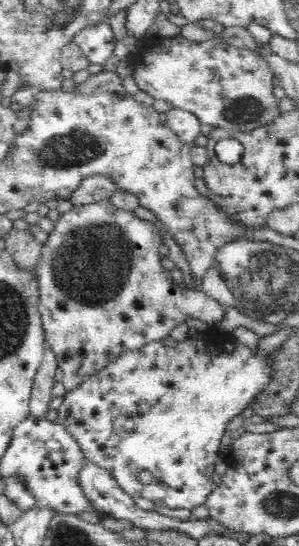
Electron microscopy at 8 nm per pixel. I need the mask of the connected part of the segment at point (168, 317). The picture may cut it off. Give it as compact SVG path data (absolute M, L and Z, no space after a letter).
M111 198L73 205L53 221L52 231L41 246L41 257L34 275L39 285L38 309L47 346L50 346L58 368L62 369L66 390L74 388L85 374L108 366L122 352L142 348L147 342L169 336L174 324L186 320L184 314L190 314L215 329L224 320L221 305L234 307L246 316L246 310L232 296L230 286L214 266L198 281L200 290L206 294L188 292L184 298L181 288L174 286L170 273L161 266L156 251L158 241L159 235L152 223L138 218L134 211L118 208Z

